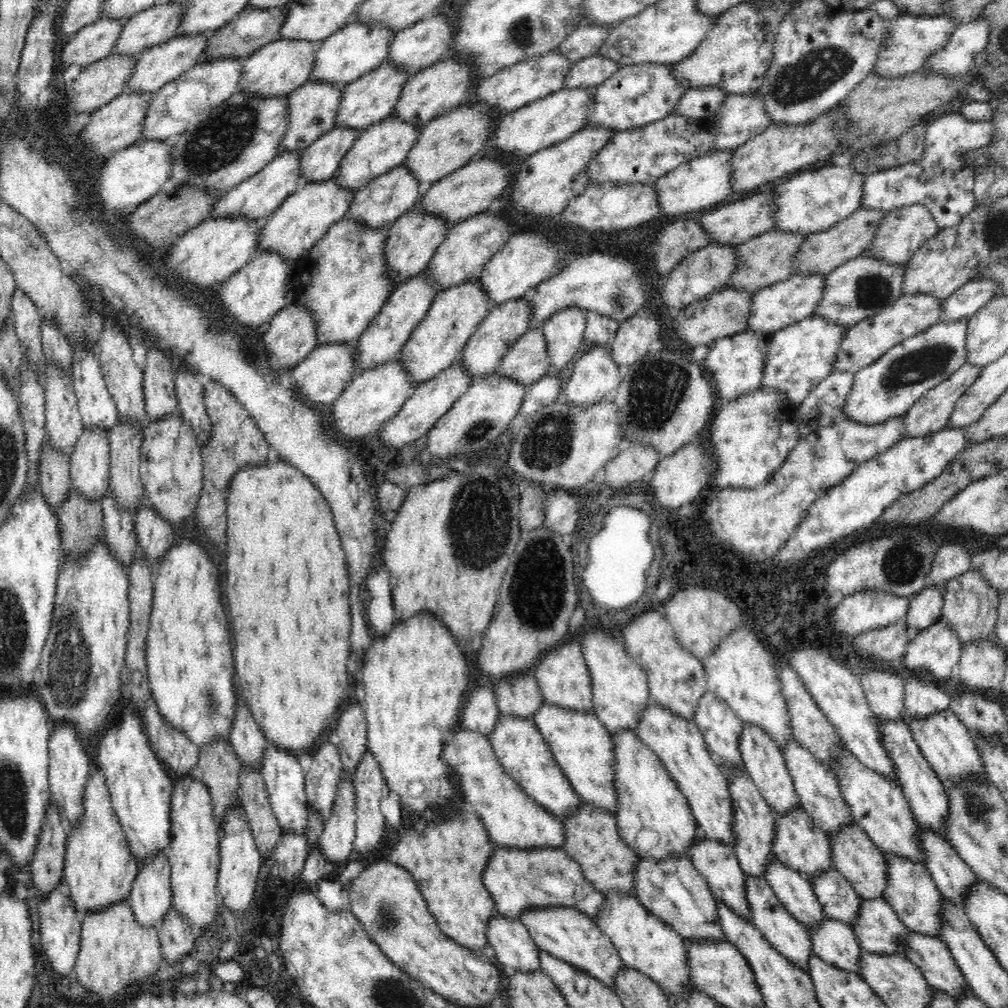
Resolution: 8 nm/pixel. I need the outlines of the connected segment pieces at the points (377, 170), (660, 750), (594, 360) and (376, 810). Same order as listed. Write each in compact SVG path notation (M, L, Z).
M394 115L382 122L367 126L366 130L361 131L356 137L355 143L346 153L333 178L342 188L357 191L370 178L380 176L400 164L405 164L410 149L420 136L420 130L420 127L414 126L410 122L400 121Z
M646 706L644 714L640 714L640 722L636 726L635 733L660 758L670 777L688 800L701 836L734 846L736 835L732 833L733 799L729 780L726 780L719 765L713 761L708 745L695 721L677 717L664 707Z
M589 346L574 360L564 379L570 404L588 408L617 390L624 371L614 363L611 350L605 348Z
M366 750L366 754L362 756L360 764L356 766L356 774L353 779L355 787L355 810L357 824L355 827L355 840L353 850L359 854L374 854L378 852L384 844L386 844L386 818L381 812L381 801L385 797L386 783L379 765L374 755Z

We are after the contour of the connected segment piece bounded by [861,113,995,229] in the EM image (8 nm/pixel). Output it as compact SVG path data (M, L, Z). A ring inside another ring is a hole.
M947 113L934 119L926 130L924 154L916 162L904 162L874 174L865 175L862 206L891 211L914 204L924 205L940 229L952 228L975 206L975 170L961 158L968 151L990 142L995 126L986 120L969 121L960 113Z

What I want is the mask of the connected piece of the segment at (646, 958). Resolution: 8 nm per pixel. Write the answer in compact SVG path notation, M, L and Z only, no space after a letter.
M614 892L604 896L604 906L595 919L602 930L616 947L622 962L628 968L640 971L657 982L662 990L680 1000L690 986L693 986L688 973L688 949L683 939L662 919L654 914L638 900L637 897Z

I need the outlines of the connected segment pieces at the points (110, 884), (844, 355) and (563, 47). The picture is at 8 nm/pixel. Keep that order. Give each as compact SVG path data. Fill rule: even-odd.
M95 766L85 787L84 809L84 817L74 827L67 827L63 870L66 891L81 920L88 910L104 910L116 902L128 900L132 882L138 874L138 863L114 811L105 777Z
M903 294L902 297L880 314L866 318L847 329L840 350L836 353L835 372L856 374L862 368L876 362L885 352L916 334L921 334L940 322L944 301L931 294Z
M581 22L579 28L571 32L563 43L558 46L559 51L572 63L599 52L604 39L610 30L598 24Z

